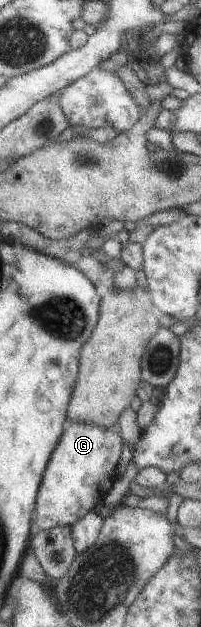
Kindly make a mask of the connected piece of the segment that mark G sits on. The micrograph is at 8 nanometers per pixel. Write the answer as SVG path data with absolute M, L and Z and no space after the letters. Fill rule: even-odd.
M68 420L58 439L57 447L50 455L32 509L32 526L40 532L55 526L72 526L80 517L86 516L112 489L117 479L117 466L125 440L120 436L119 424L108 428L98 425L77 423Z

